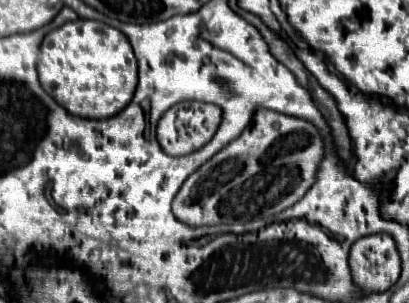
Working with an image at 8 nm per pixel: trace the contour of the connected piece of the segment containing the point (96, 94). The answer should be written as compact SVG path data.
M74 20L50 30L38 56L40 86L70 114L82 118L110 118L128 106L138 84L138 66L124 34L96 20Z

